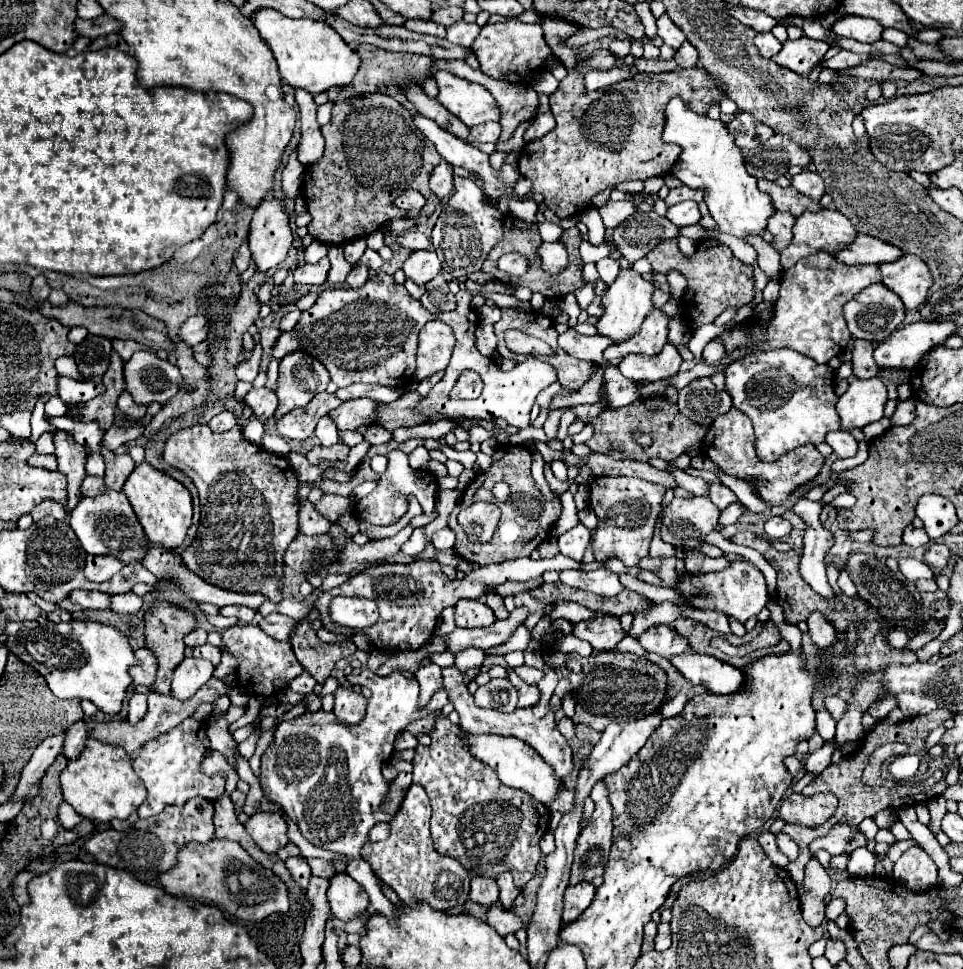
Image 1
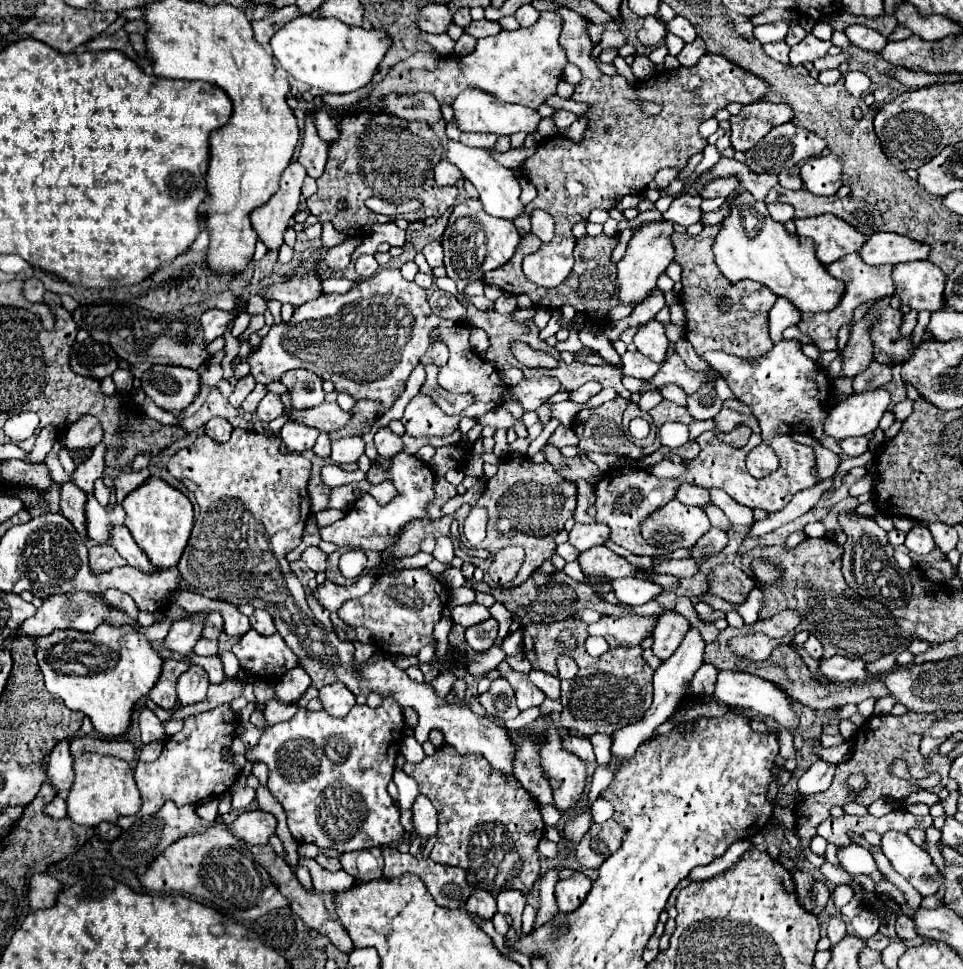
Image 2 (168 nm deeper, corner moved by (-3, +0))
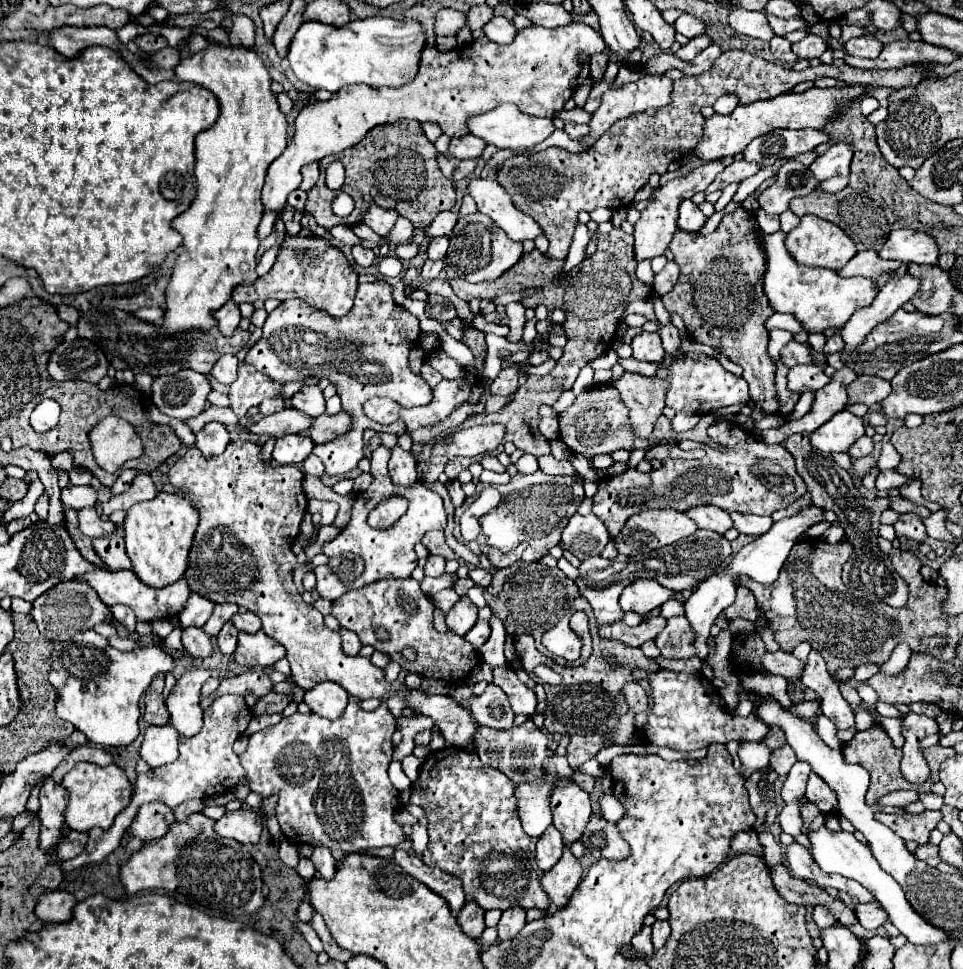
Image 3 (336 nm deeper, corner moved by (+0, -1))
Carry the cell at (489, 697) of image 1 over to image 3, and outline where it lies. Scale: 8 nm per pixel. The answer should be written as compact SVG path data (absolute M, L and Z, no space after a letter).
M490 683L482 695L472 699L470 711L478 725L494 727L494 729L512 727L514 711L510 707L508 695L494 683Z

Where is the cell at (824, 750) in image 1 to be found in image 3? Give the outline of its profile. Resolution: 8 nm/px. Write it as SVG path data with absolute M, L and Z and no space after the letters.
M810 773L808 787L806 787L806 797L808 797L812 803L816 803L822 813L832 813L832 811L836 811L836 797L834 797L832 789L828 789L826 781L820 779L816 773Z

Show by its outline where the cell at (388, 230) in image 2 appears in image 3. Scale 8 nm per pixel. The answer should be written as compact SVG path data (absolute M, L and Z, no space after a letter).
M370 205L368 213L366 213L366 217L364 217L364 223L366 223L372 231L376 231L378 235L384 235L384 237L386 237L386 235L392 231L396 219L398 219L396 211L392 211L392 209L382 209L382 207L378 207L378 205Z

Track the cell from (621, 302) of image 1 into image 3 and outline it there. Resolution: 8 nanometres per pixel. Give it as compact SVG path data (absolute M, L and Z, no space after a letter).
M712 161L710 165L702 165L694 171L690 171L686 177L680 177L680 179L674 179L670 183L666 183L664 187L660 187L658 191L654 191L654 201L642 211L642 217L638 219L638 223L634 225L634 261L640 263L644 259L654 259L658 255L664 255L670 241L672 241L672 235L676 231L676 213L678 213L678 205L684 201L684 199L690 199L694 193L698 191L704 191L708 187L708 183L714 181L714 177L718 173L724 171L724 165L718 163L718 161Z

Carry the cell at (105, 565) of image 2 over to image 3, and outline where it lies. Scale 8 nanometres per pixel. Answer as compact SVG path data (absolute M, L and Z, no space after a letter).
M116 529L116 533L112 537L102 537L102 539L92 539L94 551L96 555L104 561L104 565L108 565L110 571L116 569L130 569L132 561L126 555L124 549L124 539L122 539L122 529Z

